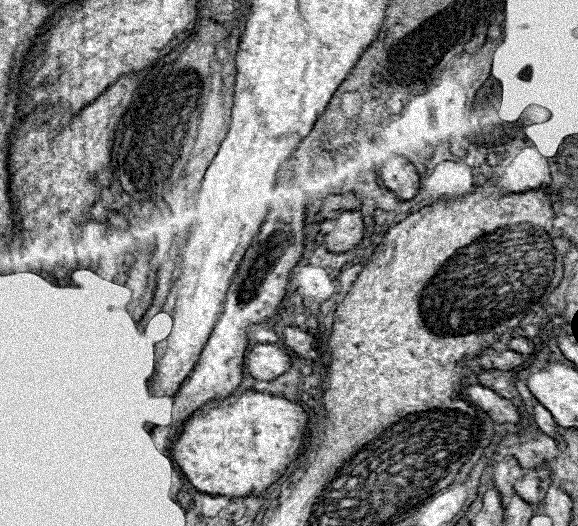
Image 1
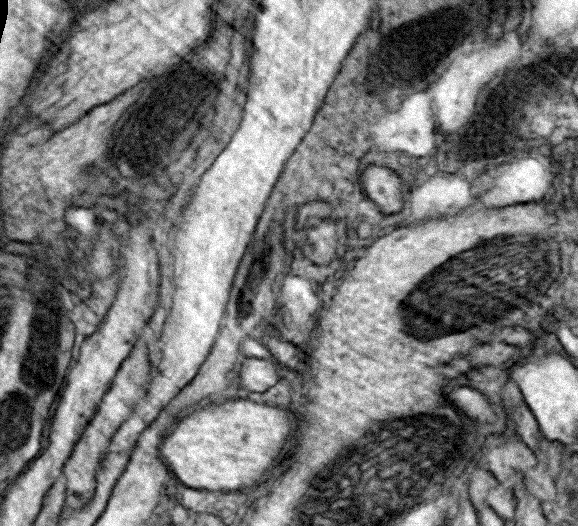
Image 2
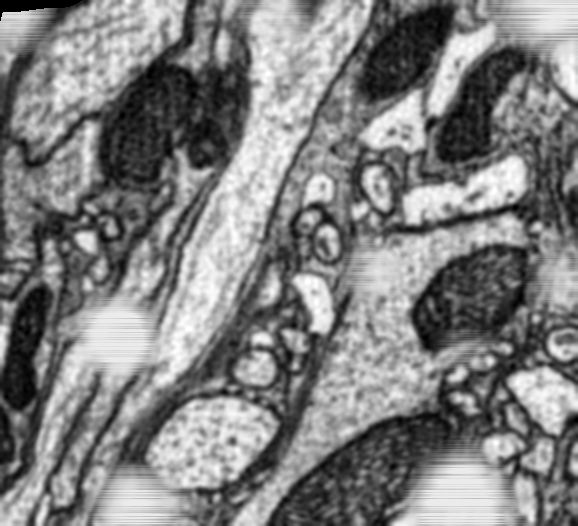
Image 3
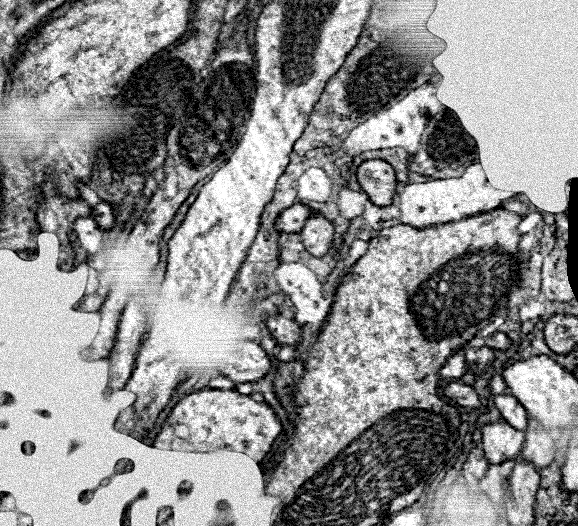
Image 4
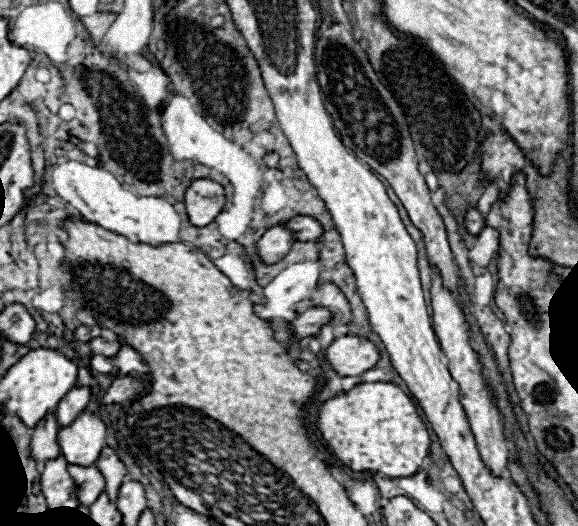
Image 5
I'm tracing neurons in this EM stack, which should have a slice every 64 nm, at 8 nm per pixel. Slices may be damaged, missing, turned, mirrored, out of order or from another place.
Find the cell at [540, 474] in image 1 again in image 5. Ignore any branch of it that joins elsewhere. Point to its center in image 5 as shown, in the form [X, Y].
[89, 481]

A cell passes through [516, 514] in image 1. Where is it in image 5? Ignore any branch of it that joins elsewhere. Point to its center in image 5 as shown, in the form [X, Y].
[104, 514]

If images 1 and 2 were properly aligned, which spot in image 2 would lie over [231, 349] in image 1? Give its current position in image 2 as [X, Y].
[230, 363]

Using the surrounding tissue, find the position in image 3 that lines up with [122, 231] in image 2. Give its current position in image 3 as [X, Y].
[131, 248]

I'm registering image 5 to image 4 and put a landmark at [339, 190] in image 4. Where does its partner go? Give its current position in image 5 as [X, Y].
[240, 210]

